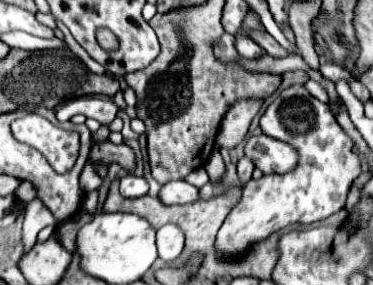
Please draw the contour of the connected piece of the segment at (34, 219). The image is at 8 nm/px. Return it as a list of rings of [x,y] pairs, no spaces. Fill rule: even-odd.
[[[31,200],[27,204],[27,212],[23,220],[23,254],[27,254],[35,246],[39,230],[53,224],[55,218],[51,216],[51,212],[47,212],[47,208],[43,208],[37,200]]]

